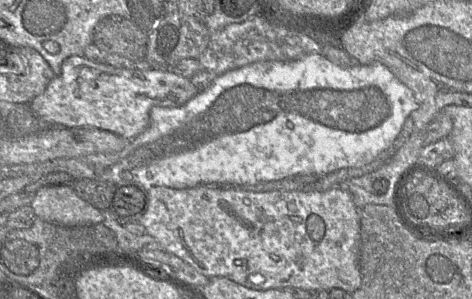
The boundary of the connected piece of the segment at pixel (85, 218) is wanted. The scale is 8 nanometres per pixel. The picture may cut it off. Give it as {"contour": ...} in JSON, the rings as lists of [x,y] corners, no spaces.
{"contour":[[[72,185],[41,188],[31,206],[36,217],[61,226],[77,227],[104,222],[102,211],[82,199]]]}

